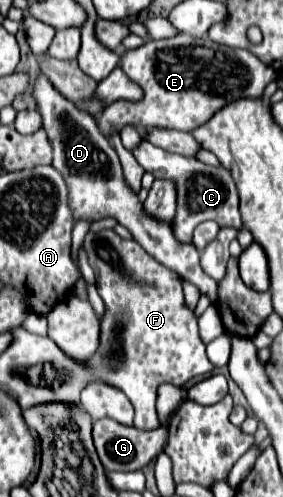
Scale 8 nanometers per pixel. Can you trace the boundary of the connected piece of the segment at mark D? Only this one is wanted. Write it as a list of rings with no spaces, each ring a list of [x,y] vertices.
[[[40,75],[36,81],[34,97],[38,103],[38,111],[42,115],[42,121],[44,121],[44,129],[54,147],[54,163],[52,165],[66,179],[68,197],[70,197],[70,205],[72,205],[76,221],[84,219],[84,217],[88,217],[92,221],[98,221],[102,217],[116,217],[122,225],[126,225],[130,229],[134,239],[158,263],[176,271],[180,275],[180,279],[196,285],[200,289],[200,293],[208,295],[208,299],[216,307],[216,285],[218,283],[202,271],[202,267],[198,263],[198,249],[192,243],[190,245],[178,243],[172,233],[170,223],[154,221],[152,217],[148,217],[144,213],[142,203],[138,201],[136,193],[132,189],[128,189],[128,185],[124,183],[118,155],[116,155],[114,147],[110,145],[110,141],[100,133],[96,119],[84,111],[78,111],[74,107],[74,103],[68,101],[66,97],[62,97],[44,75]]]

